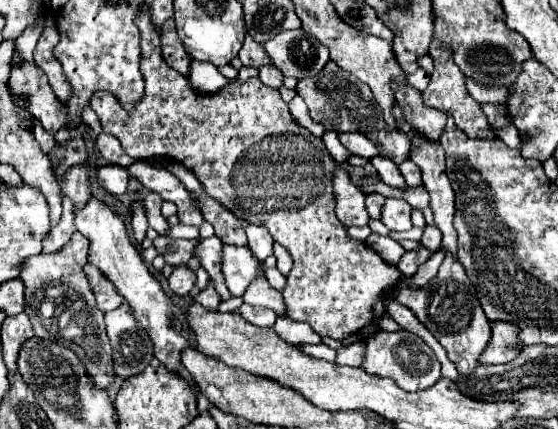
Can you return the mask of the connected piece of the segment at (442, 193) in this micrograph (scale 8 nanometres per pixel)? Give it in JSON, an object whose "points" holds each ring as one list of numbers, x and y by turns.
{"points":[[395,107,393,109,393,115,397,117,399,121,399,127,411,137,413,141,413,157,411,161,421,169,421,175,423,175,423,187,427,189,429,193,429,205,431,205,431,211,433,211,433,219,435,219,435,225,441,229,443,233,443,241,441,241,441,249,451,253,453,259,457,259,457,231,453,227,453,213,455,213,455,195,453,195,453,189,449,185,449,179,445,175,445,151,441,145,437,143,429,143,427,139,421,139,419,135,413,135,413,129,401,121,401,109]]}

